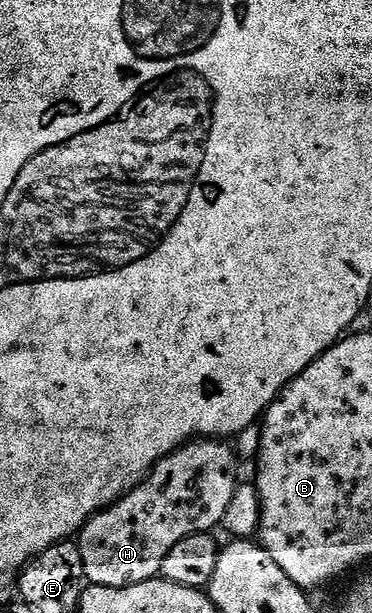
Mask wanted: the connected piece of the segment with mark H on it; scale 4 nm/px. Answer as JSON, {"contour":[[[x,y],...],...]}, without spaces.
{"contour":[[[203,437],[198,441],[183,444],[183,446],[178,447],[172,455],[166,455],[166,457],[147,474],[146,479],[141,480],[123,499],[117,500],[112,507],[107,507],[104,511],[97,512],[96,515],[83,526],[83,530],[80,531],[77,536],[77,542],[79,544],[79,552],[81,553],[81,565],[85,565],[85,577],[90,586],[128,587],[129,585],[137,585],[141,581],[149,581],[150,579],[156,578],[156,576],[159,575],[159,570],[165,561],[165,557],[169,557],[169,549],[173,549],[173,545],[177,545],[177,541],[181,541],[185,537],[196,535],[202,531],[208,533],[214,532],[216,530],[214,527],[216,526],[216,528],[218,528],[220,524],[222,524],[229,503],[233,500],[235,488],[241,479],[239,478],[239,459],[235,456],[236,448],[234,446],[231,448],[227,443],[230,442]]]}

